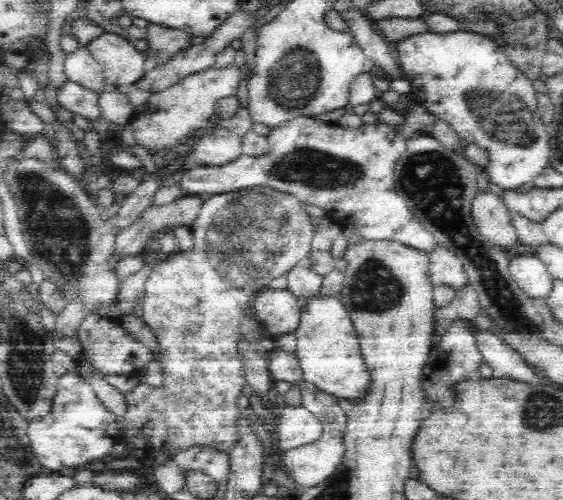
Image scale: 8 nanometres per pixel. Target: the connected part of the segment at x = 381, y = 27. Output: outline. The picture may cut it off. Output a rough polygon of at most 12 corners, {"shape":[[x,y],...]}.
{"shape":[[422,17],[388,18],[375,29],[393,47],[399,41],[431,33]]}

